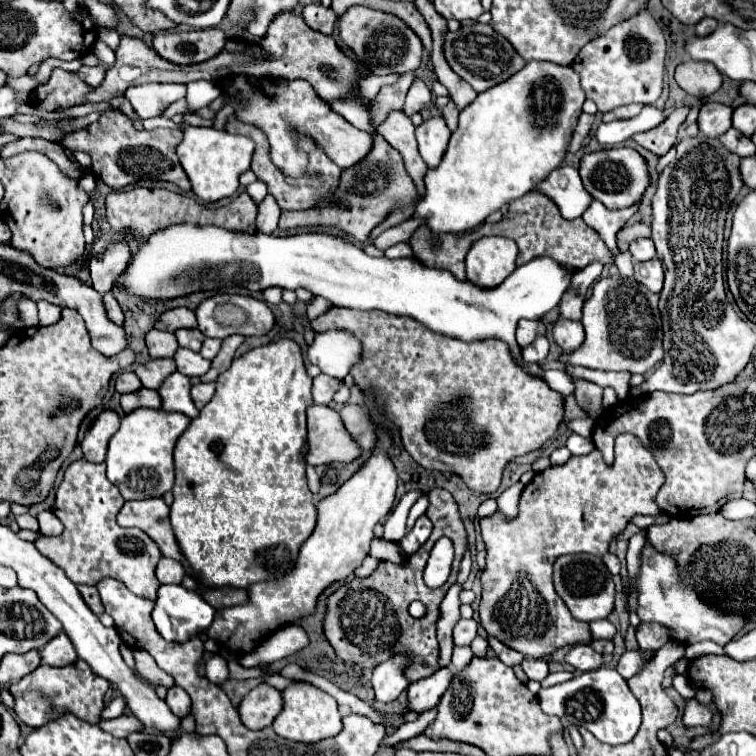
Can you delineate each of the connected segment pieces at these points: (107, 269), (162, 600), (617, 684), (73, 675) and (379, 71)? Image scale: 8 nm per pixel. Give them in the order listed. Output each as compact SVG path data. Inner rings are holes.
M120 239L118 243L108 245L108 249L100 255L90 257L90 273L92 273L92 287L102 295L112 289L112 281L118 273L124 271L130 257L130 241Z
M162 585L152 611L154 625L166 641L186 641L202 635L202 631L212 625L214 615L216 609L212 609L202 595L182 585ZM178 631L182 631L182 635Z
M600 667L596 671L588 671L582 675L576 675L574 679L540 689L538 701L544 713L556 715L566 723L582 725L586 727L598 741L608 745L620 745L628 743L640 727L640 703L632 695L632 691L626 685L626 679L620 677L616 669Z
M76 661L66 667L40 665L30 675L22 677L18 683L10 683L10 693L14 697L16 715L30 727L42 725L42 709L56 715L62 711L74 713L78 719L88 723L98 723L104 709L104 693L108 691L108 681L98 677L84 661Z
M352 7L338 19L338 33L342 43L354 51L356 61L372 75L392 75L416 71L422 61L420 37L396 15L382 13L370 7Z

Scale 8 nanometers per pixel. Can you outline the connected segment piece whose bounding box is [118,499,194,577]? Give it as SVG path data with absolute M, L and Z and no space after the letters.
M164 499L126 501L118 513L118 525L142 529L160 547L164 557L172 557L172 559L180 561L186 567L186 573L194 577L194 573L190 571L190 567L178 547L178 541L174 537L168 515L170 515L170 507L164 503Z

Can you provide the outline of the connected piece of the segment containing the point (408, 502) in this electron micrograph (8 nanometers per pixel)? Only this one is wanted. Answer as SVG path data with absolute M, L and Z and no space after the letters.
M410 491L410 493L406 493L406 495L400 499L398 507L394 509L394 513L390 513L388 521L384 523L384 535L382 535L384 541L400 543L400 539L404 537L404 531L406 531L408 511L410 511L410 507L416 503L418 497L420 497L420 491Z

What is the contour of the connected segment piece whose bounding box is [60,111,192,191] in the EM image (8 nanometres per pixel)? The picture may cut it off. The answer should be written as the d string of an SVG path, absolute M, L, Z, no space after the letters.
M106 111L100 121L84 127L82 131L68 133L60 143L68 149L86 151L92 157L92 171L108 187L118 189L132 185L140 179L156 177L160 181L174 181L182 191L190 191L192 185L176 157L176 145L182 141L180 129L154 129L154 131L136 131L132 121L124 113Z

